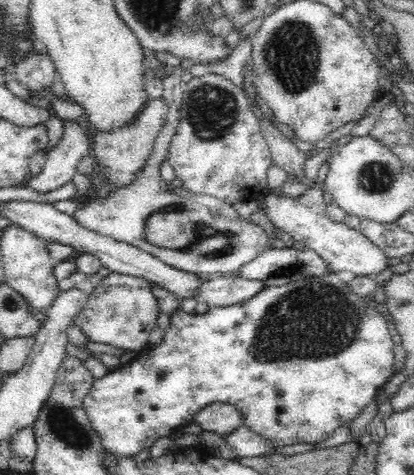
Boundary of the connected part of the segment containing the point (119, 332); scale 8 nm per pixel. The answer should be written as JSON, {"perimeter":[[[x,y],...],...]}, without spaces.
{"perimeter":[[[112,272],[103,277],[99,286],[88,295],[86,306],[76,317],[75,325],[84,332],[88,342],[139,353],[149,344],[150,333],[156,327],[160,311],[148,280]]]}

